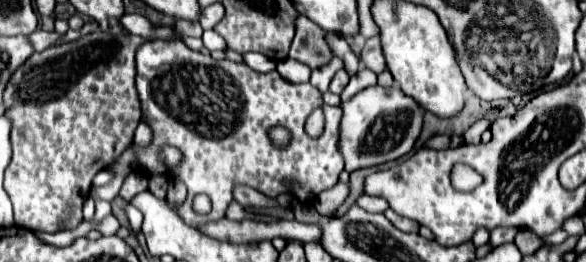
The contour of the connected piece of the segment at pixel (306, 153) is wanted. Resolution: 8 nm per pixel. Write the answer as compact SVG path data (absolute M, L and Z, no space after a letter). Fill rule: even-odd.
M153 40L137 48L137 92L143 120L155 134L153 144L137 152L139 170L147 174L167 174L157 158L163 144L171 144L183 152L183 162L169 174L187 184L185 202L171 206L187 226L197 228L205 222L225 218L235 184L251 186L269 198L275 198L281 192L291 192L301 202L311 202L319 192L335 186L343 172L343 158L337 150L341 108L327 106L321 92L309 82L281 82L277 70L261 74L239 62L217 62L209 54L205 56L189 50L179 40ZM315 108L325 112L325 132L317 140L309 138L303 130L307 116ZM271 126L285 126L291 130L293 140L287 148L279 150L271 144L267 136ZM285 178L295 178L291 190L285 188ZM201 192L213 202L213 210L207 216L197 216L191 208L193 196Z

